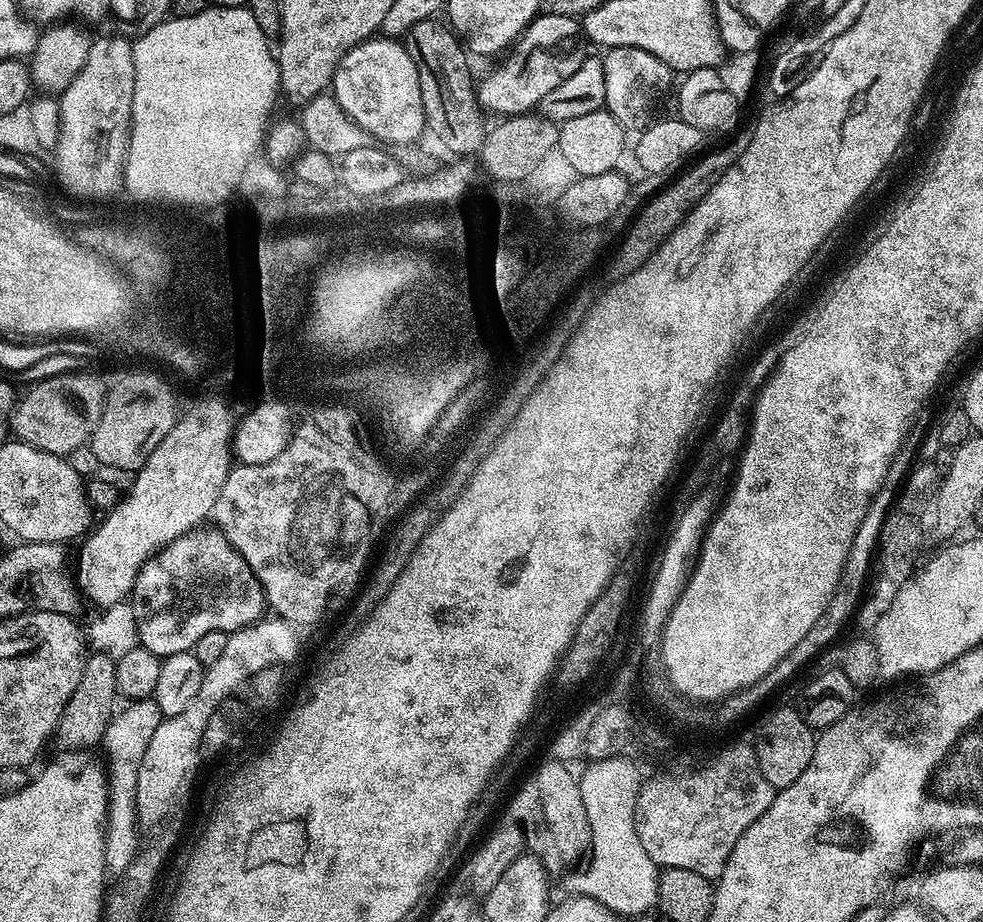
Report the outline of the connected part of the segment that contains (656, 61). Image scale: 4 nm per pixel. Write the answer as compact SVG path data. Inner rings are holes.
M614 47L605 51L602 58L603 78L606 81L605 111L611 113L616 121L627 131L638 132L650 122L652 106L670 84L672 71L656 55L640 47Z

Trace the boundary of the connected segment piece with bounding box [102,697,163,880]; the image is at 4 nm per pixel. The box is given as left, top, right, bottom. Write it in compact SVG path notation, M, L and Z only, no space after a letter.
M153 697L131 701L124 710L119 709L107 726L102 741L106 752L106 807L104 821L104 872L112 880L120 877L139 852L141 836L138 836L137 808L138 776L146 748L154 738L163 720L161 708Z

